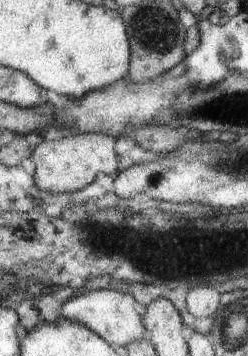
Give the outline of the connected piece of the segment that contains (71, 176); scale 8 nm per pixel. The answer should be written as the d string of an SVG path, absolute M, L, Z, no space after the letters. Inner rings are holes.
M100 132L76 133L69 137L48 137L37 144L31 151L35 164L34 184L41 191L66 193L88 186L98 172L114 176L122 167L116 153L117 139Z

